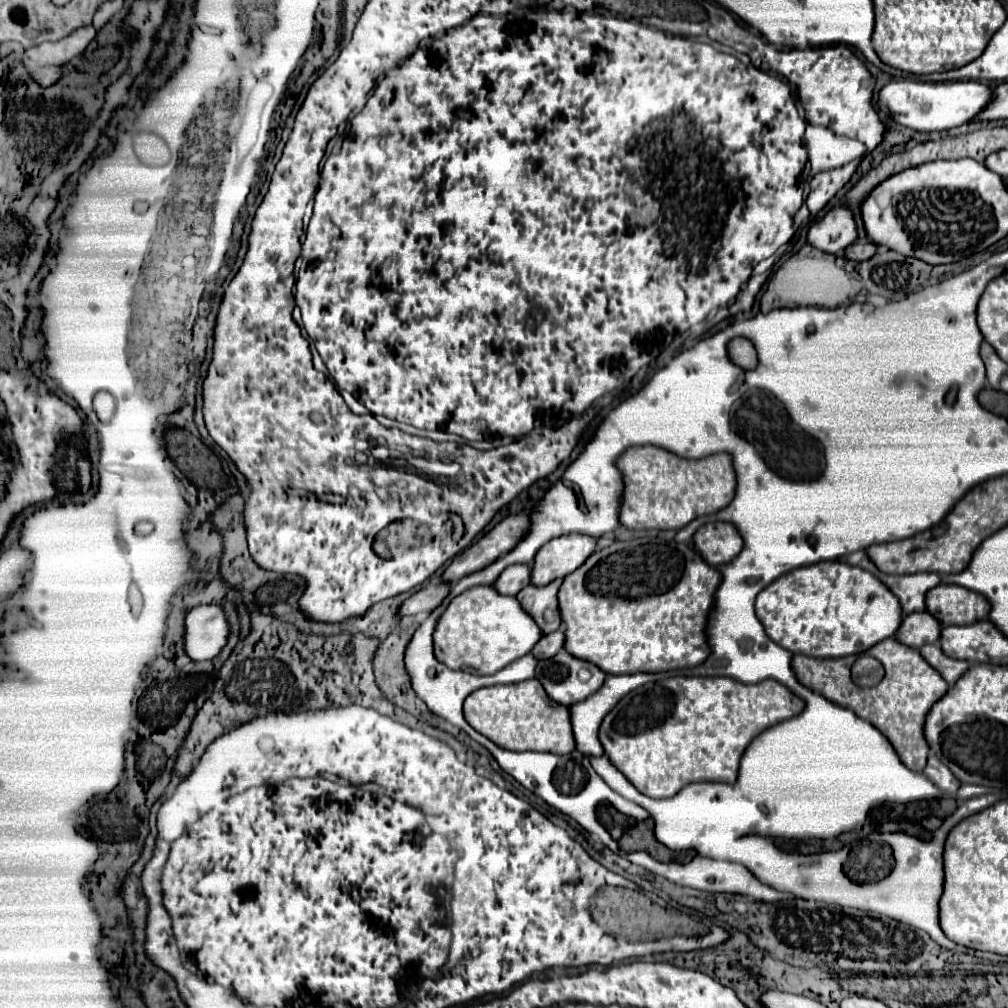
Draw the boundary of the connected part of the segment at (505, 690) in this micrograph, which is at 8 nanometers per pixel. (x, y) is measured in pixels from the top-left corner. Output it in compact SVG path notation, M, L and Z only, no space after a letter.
M535 678L517 684L479 688L465 698L463 714L477 732L487 736L501 748L509 748L515 752L535 750L553 754L569 754L575 750L569 708L549 700L549 696L541 688L541 684L535 682Z

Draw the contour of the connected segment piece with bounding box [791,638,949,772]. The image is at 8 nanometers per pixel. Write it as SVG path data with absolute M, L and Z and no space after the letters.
M887 638L871 646L871 656L877 658L883 668L885 676L875 688L859 688L851 682L851 664L853 656L847 658L809 658L809 656L793 656L793 672L797 680L807 686L809 690L825 696L827 700L851 708L859 718L873 724L883 736L893 744L899 760L913 772L921 772L927 762L929 746L923 738L923 722L925 714L947 692L947 682L933 670L925 658L915 648L909 648L895 638Z

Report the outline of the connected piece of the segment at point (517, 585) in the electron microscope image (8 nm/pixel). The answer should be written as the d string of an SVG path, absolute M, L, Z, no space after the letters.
M509 566L505 568L497 582L493 584L495 590L499 590L501 594L509 594L509 596L515 596L519 590L523 590L525 586L529 586L529 574L531 574L531 568L529 566Z

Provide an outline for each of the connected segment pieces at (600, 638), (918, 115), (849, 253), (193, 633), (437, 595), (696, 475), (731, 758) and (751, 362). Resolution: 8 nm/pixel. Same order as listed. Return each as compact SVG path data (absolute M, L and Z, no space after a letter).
M651 536L633 538L633 540L627 540L627 542L615 540L611 546L595 550L575 572L571 572L563 578L561 590L557 592L559 612L561 612L561 620L565 624L565 644L563 644L563 648L571 656L577 656L581 660L589 660L591 664L601 668L605 674L669 672L669 670L677 670L677 668L699 666L709 656L705 628L707 628L709 610L713 608L713 594L715 594L719 584L721 584L721 574L713 566L707 566L707 562L703 562L703 558L693 548L687 548L687 544L677 544L675 540L663 540L663 538L651 538Z
M899 80L899 82L889 82L885 88L879 90L877 106L881 112L887 112L901 126L919 132L933 132L933 130L949 130L967 124L979 110L983 110L983 106L987 106L991 96L993 96L991 88L975 80L965 80L965 82Z
M853 242L845 250L845 258L849 258L849 260L869 260L875 254L875 250L877 250L877 246L871 244L871 242L867 242L867 244Z
M203 604L187 612L183 648L191 660L211 660L225 646L229 626L221 606Z
M445 582L425 584L399 606L397 614L403 618L403 616L419 614L419 612L431 612L443 602L443 598L447 594L449 594L449 584L445 584Z
M657 446L627 448L615 464L623 476L619 522L629 530L681 530L691 520L715 514L735 496L735 470L729 454L685 460Z
M673 676L649 682L629 692L601 722L599 740L611 764L629 778L629 782L645 796L669 798L691 782L725 782L737 780L739 760L747 744L765 728L797 716L805 702L777 680L759 684L741 684L733 678L697 678Z
M733 338L729 344L729 360L743 370L753 370L757 366L757 352L751 340L747 338Z

